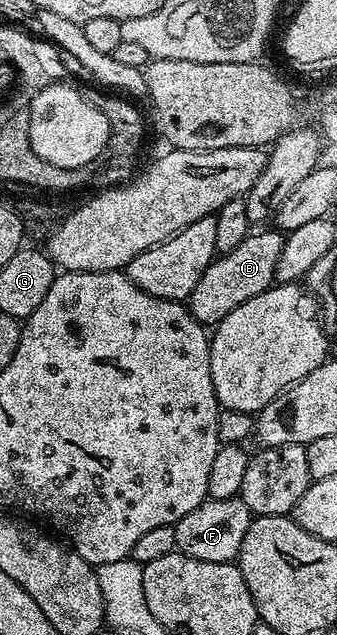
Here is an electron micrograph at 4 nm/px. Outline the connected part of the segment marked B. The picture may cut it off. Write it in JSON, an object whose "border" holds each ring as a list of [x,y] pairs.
{"border":[[[262,228],[259,234],[250,232],[242,243],[237,244],[227,254],[215,257],[208,268],[200,276],[196,288],[192,288],[188,299],[190,315],[203,324],[216,324],[232,308],[244,304],[244,300],[252,300],[260,292],[269,290],[275,285],[274,273],[280,260],[280,252],[284,241],[283,235],[274,228]]]}

